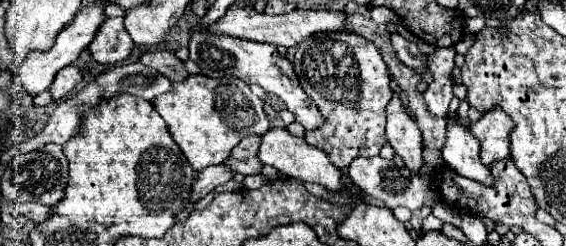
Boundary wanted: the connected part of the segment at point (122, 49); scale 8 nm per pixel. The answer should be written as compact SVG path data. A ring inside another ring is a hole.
M122 17L106 19L106 23L100 27L100 33L90 43L88 51L94 61L104 65L114 65L124 61L134 49L134 43L130 35L124 29Z

